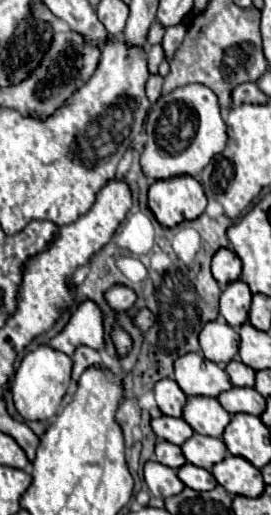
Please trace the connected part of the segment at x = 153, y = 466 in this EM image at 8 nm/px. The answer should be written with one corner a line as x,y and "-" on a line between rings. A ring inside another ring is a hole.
147,461
145,463
145,483
151,491
151,495
155,497
171,497
177,495
179,491
183,491
183,483
177,477
177,471
171,467
165,467
157,461

